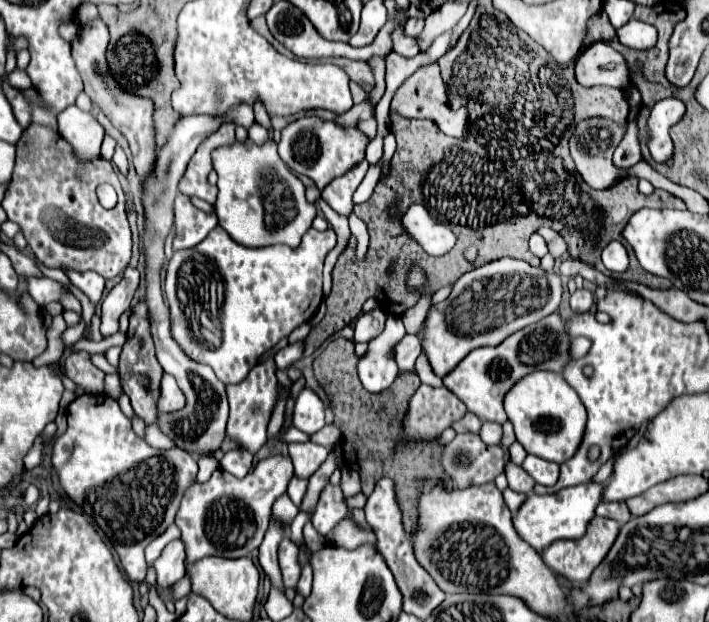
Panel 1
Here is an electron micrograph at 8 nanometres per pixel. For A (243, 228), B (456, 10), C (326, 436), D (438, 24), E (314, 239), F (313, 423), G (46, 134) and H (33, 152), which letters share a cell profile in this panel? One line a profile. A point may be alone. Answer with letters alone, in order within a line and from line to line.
A
B D
C
E
F
G H

